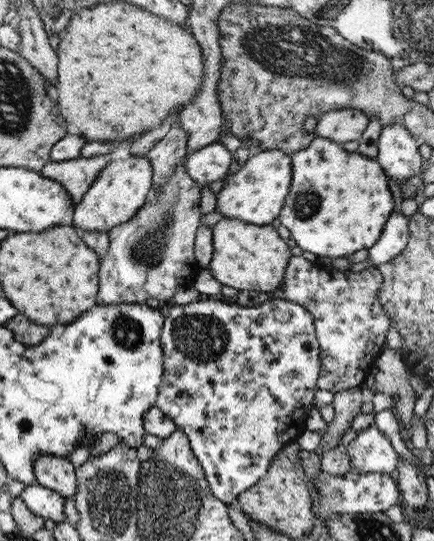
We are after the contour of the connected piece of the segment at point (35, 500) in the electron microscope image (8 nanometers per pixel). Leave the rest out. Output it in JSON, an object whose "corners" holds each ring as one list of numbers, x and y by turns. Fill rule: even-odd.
{"corners":[[33,483,25,486,18,497,31,513,42,517,48,525,63,522,65,519,64,498,51,489]]}

